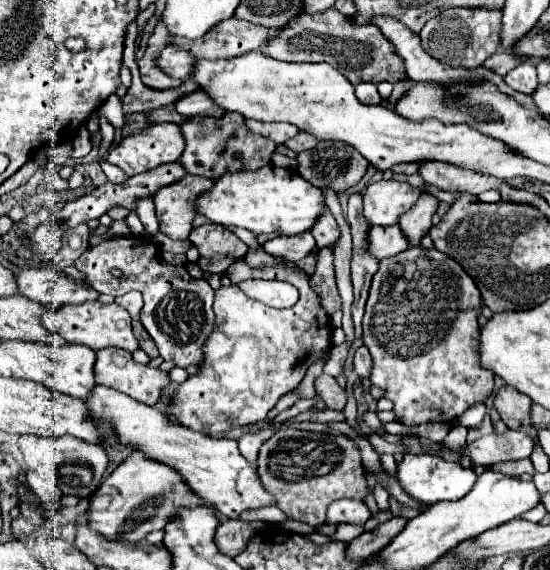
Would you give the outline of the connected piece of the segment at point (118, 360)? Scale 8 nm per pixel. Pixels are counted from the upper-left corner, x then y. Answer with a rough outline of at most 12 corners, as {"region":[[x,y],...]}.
{"region":[[116,347],[98,351],[98,385],[158,405],[168,371]]}

